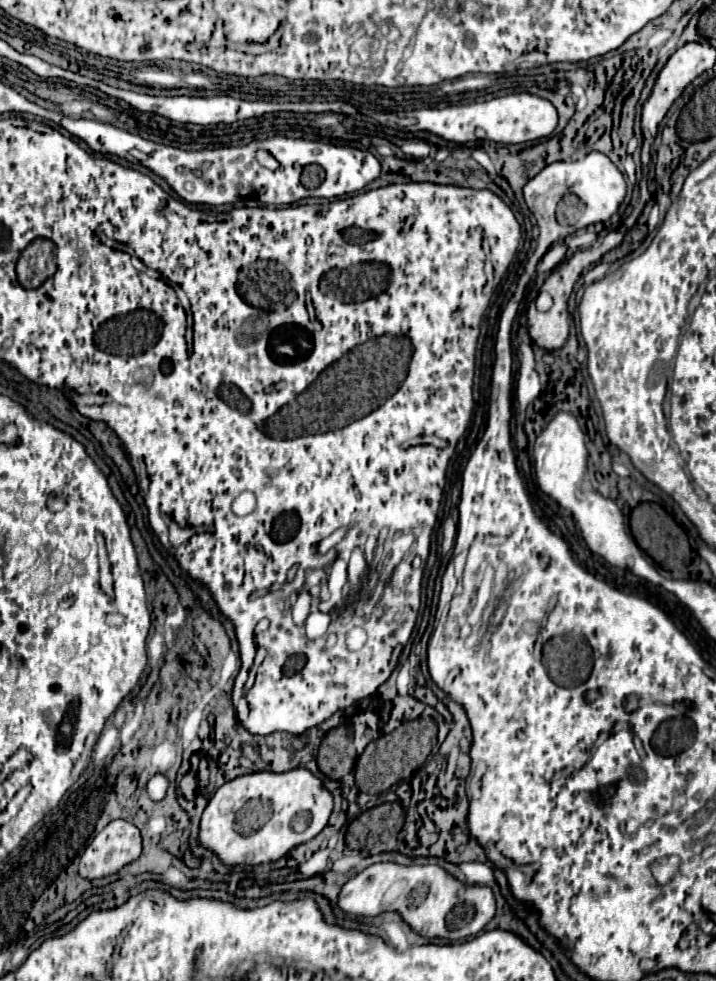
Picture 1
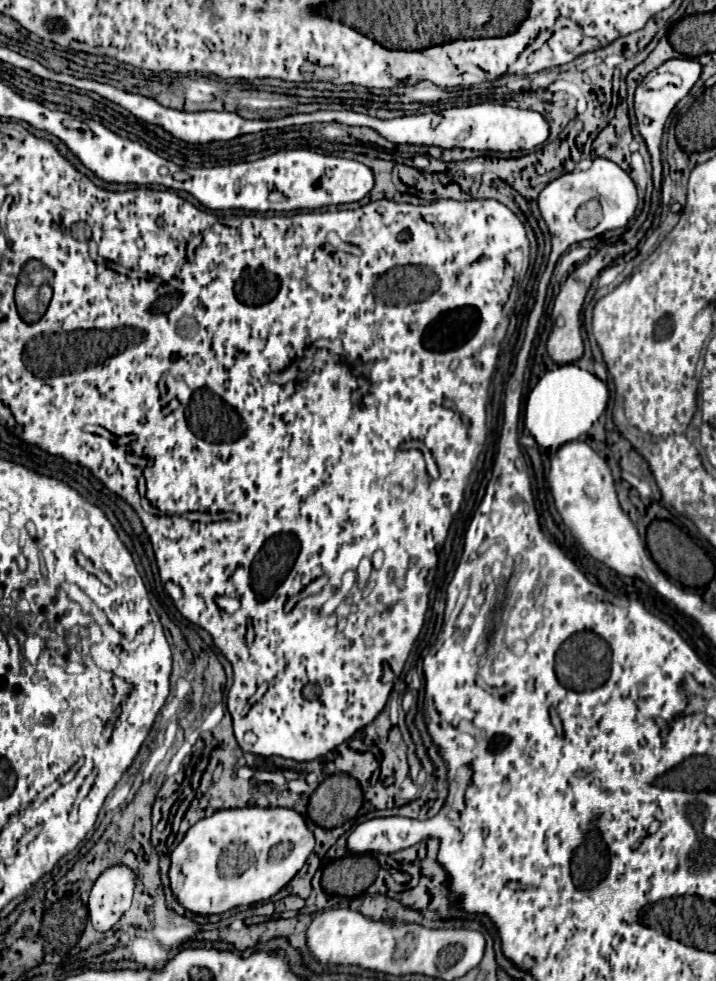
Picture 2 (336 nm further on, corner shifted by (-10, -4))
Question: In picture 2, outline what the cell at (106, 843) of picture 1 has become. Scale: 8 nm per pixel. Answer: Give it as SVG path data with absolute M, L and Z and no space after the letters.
M124 865L106 869L90 893L90 921L96 931L110 931L128 911L134 891L134 873Z

